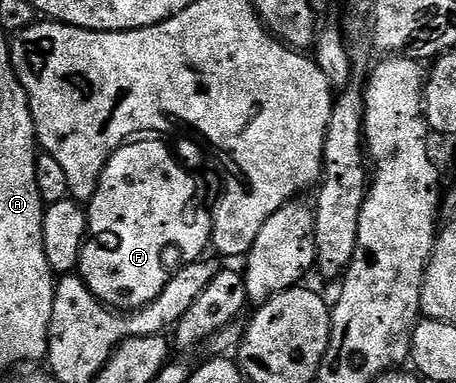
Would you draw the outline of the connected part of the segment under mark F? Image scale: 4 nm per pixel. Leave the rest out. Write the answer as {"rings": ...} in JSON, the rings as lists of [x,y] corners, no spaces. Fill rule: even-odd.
{"rings":[[[134,139],[129,143],[122,145],[110,158],[104,167],[104,171],[100,175],[100,183],[94,198],[88,202],[88,216],[90,218],[90,232],[86,239],[86,246],[82,249],[82,258],[78,264],[77,272],[87,287],[92,291],[94,297],[99,297],[105,305],[111,309],[119,311],[129,311],[139,309],[148,303],[152,303],[152,299],[156,299],[160,295],[160,291],[164,291],[164,287],[170,280],[178,274],[178,272],[186,265],[190,265],[193,261],[199,260],[203,256],[202,253],[212,241],[214,231],[214,218],[212,209],[205,205],[198,198],[198,185],[195,174],[189,169],[182,169],[179,165],[175,165],[168,155],[167,148],[162,147],[162,139]]]}

